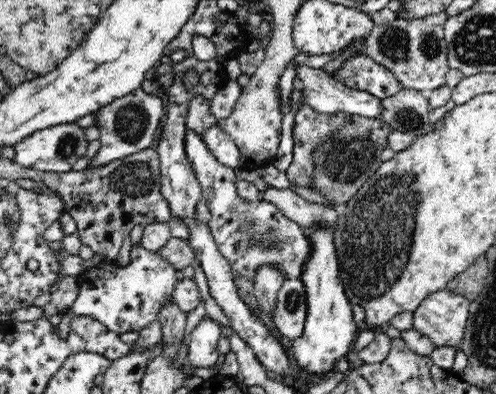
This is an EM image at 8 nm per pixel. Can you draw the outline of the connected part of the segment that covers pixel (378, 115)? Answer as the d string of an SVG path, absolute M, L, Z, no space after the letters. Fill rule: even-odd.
M294 58L290 63L295 63L297 76L304 82L302 100L298 102L298 108L302 104L310 105L312 109L320 113L333 114L336 112L346 113L346 115L361 115L375 120L382 120L382 102L368 92L359 92L343 86L340 82L333 80L330 74L324 69L309 67L303 63L295 62Z

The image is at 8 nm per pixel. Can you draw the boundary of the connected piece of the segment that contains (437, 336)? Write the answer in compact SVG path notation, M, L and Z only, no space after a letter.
M446 288L427 296L413 312L413 328L438 346L459 346L464 336L470 301Z

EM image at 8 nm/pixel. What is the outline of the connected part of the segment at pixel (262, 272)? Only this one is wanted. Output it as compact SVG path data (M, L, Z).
M262 264L260 268L256 268L252 279L258 304L262 306L262 310L272 312L276 306L276 294L287 279L284 271L273 264Z

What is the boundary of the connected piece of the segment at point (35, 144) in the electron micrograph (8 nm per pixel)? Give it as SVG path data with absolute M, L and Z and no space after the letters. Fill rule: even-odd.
M73 123L52 126L46 130L36 131L30 134L28 138L24 138L20 144L14 146L14 149L16 149L15 162L26 168L33 168L44 172L70 172L78 159L86 155L90 144L84 133L85 130L80 128L78 124Z

